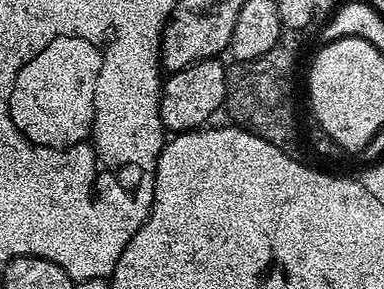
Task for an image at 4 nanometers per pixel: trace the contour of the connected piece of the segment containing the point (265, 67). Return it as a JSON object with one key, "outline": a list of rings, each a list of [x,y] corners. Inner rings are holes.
{"outline":[[[296,32],[281,33],[278,44],[274,44],[274,48],[266,52],[266,56],[245,62],[233,61],[228,66],[227,117],[235,125],[244,127],[262,140],[274,144],[274,148],[285,152],[295,151],[296,141],[300,138],[296,131],[296,61],[300,58],[300,38],[301,35]]]}

